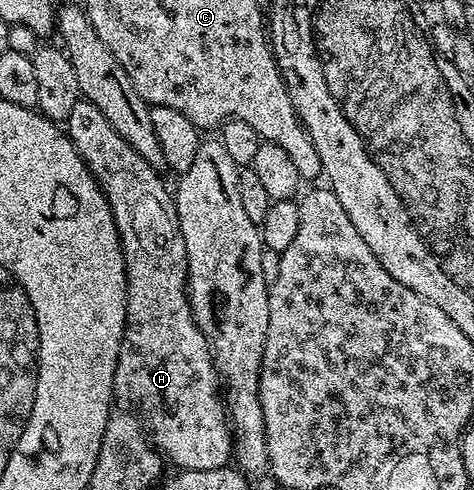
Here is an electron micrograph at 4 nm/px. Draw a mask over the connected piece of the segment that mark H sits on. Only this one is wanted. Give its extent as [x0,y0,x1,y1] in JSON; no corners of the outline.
[65,98,233,472]

